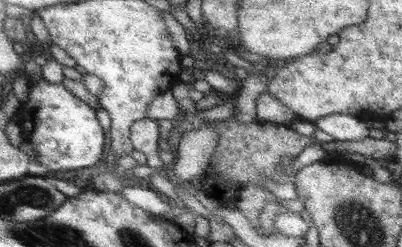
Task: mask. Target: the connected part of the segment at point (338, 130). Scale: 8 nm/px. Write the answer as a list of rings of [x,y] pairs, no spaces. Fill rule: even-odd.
[[[332,114],[317,120],[317,126],[332,134],[337,140],[358,141],[370,137],[369,122],[351,114]]]

